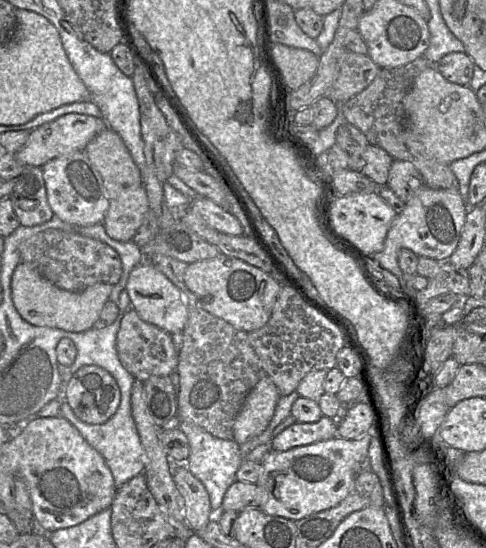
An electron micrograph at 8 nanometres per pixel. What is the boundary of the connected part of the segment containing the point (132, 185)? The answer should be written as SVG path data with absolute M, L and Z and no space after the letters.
M110 128L99 133L86 146L85 152L101 176L109 201L109 208L102 223L107 235L119 242L132 241L149 210L147 195L138 167L133 162L121 137Z

